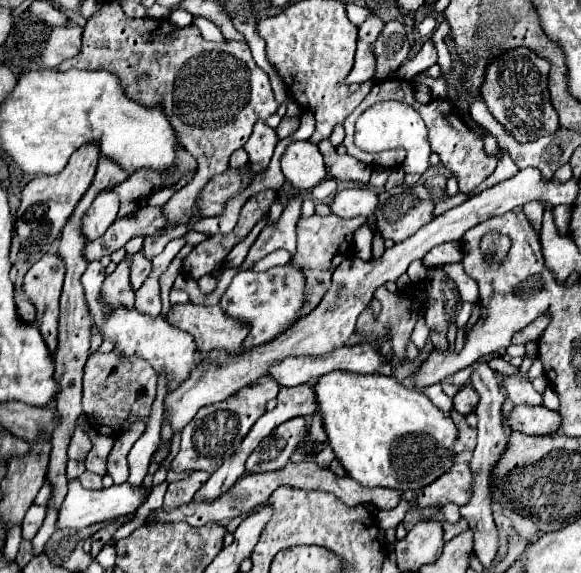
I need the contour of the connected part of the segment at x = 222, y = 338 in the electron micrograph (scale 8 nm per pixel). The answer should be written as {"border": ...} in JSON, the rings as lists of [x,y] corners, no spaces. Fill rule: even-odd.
{"border":[[[177,304],[171,308],[167,320],[179,330],[189,332],[195,338],[199,350],[227,350],[229,354],[239,354],[243,348],[243,338],[247,338],[245,322],[223,314],[217,306],[195,306]]]}

